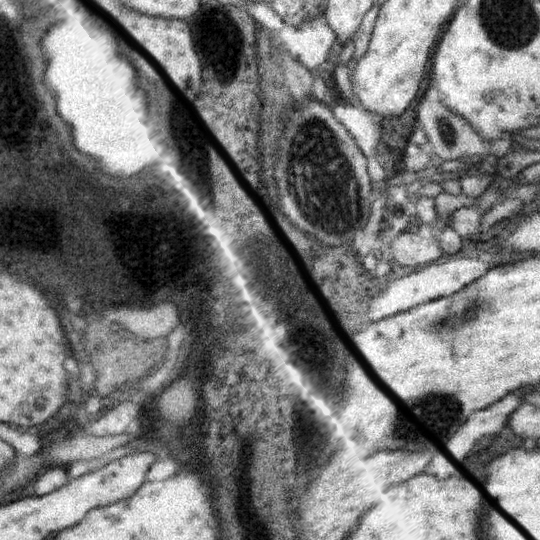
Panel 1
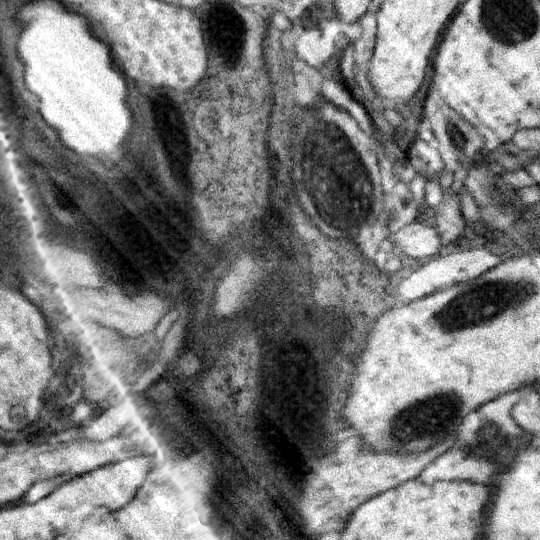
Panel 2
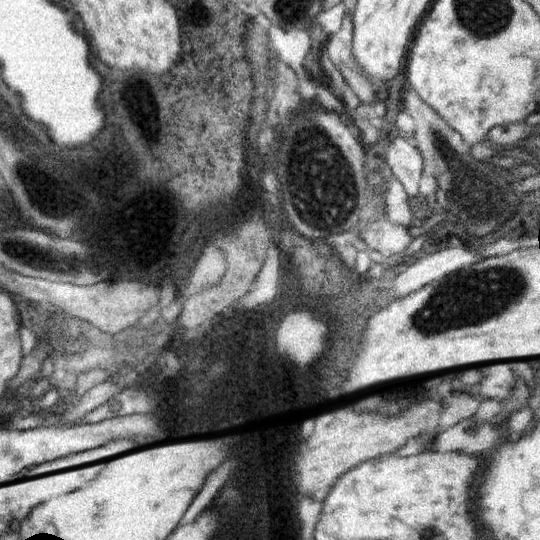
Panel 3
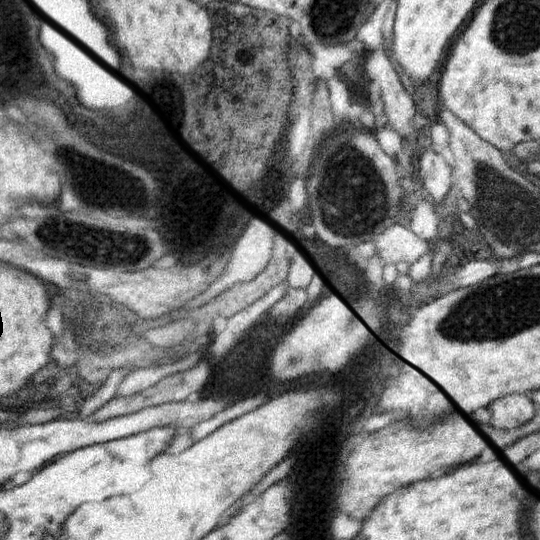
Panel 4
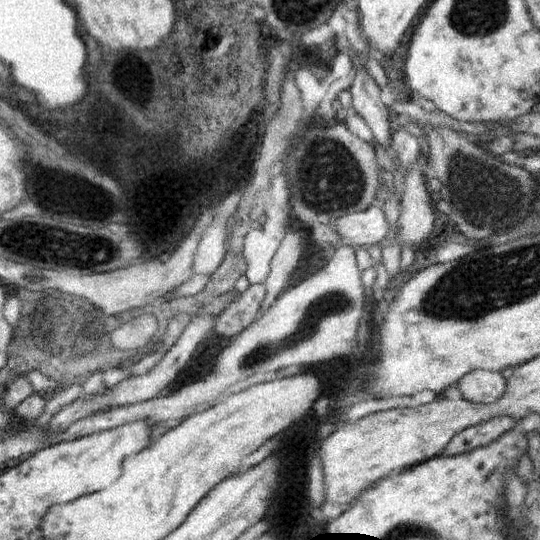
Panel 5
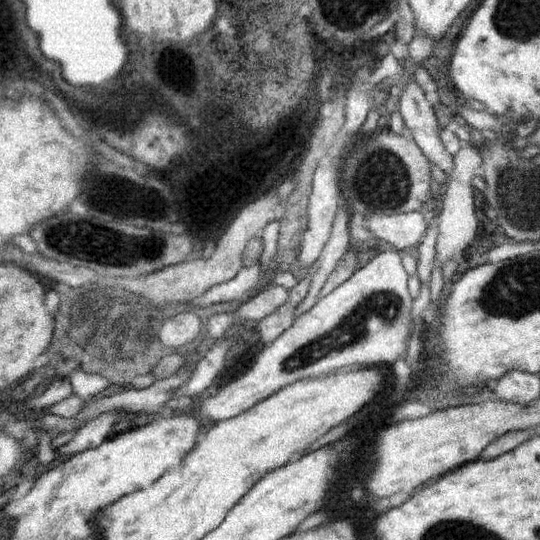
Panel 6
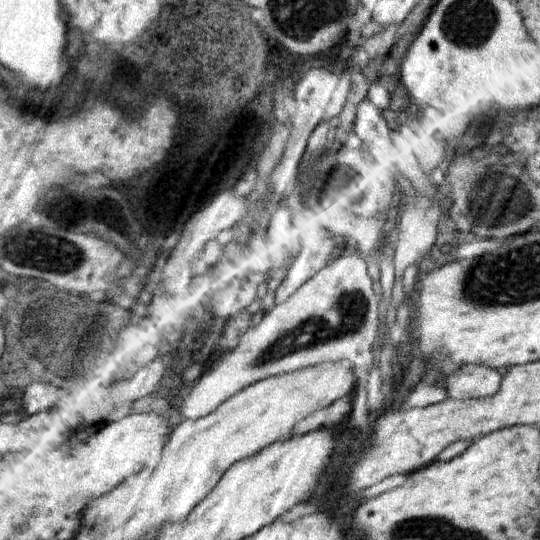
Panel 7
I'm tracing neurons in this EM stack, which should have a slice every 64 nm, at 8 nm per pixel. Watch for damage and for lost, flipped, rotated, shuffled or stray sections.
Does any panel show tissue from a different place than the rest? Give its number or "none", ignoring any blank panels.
none

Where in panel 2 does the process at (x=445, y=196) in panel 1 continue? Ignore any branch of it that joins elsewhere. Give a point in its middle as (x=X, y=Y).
(x=450, y=225)

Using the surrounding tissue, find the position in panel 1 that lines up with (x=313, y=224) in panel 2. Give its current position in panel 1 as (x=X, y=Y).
(x=301, y=234)

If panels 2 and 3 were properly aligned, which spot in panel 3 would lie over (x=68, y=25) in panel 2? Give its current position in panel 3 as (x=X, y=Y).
(x=45, y=17)

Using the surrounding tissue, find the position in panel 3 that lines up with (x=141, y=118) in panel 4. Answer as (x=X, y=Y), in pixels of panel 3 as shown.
(x=93, y=131)

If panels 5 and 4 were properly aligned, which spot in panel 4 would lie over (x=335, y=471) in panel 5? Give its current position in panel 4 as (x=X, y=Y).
(x=365, y=479)

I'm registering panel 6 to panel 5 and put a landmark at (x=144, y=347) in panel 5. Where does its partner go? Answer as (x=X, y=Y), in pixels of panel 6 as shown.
(x=188, y=345)

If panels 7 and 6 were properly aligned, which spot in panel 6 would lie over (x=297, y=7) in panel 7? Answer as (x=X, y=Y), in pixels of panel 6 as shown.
(x=346, y=0)

